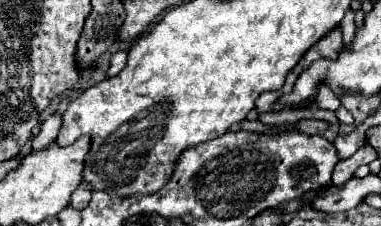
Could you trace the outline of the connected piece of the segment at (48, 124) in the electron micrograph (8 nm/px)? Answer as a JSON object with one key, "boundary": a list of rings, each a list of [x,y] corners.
{"boundary":[[[58,112],[50,114],[50,116],[44,120],[44,124],[42,124],[40,134],[32,140],[32,142],[34,142],[34,146],[32,146],[32,148],[34,148],[34,150],[46,148],[52,140],[56,140],[56,136],[58,136],[60,128],[62,128],[62,116],[60,116]]]}

